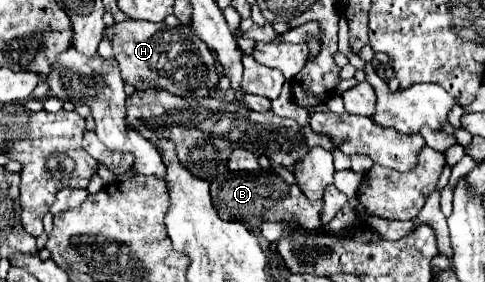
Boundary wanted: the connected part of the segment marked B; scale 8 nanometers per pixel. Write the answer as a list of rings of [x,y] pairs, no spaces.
[[[272,166],[270,170],[256,170],[256,172],[230,172],[222,174],[210,182],[212,204],[224,220],[242,222],[248,230],[258,228],[262,222],[282,222],[296,218],[304,228],[314,230],[322,228],[320,224],[320,208],[322,200],[308,200],[300,186],[296,184],[294,172],[288,168]]]

